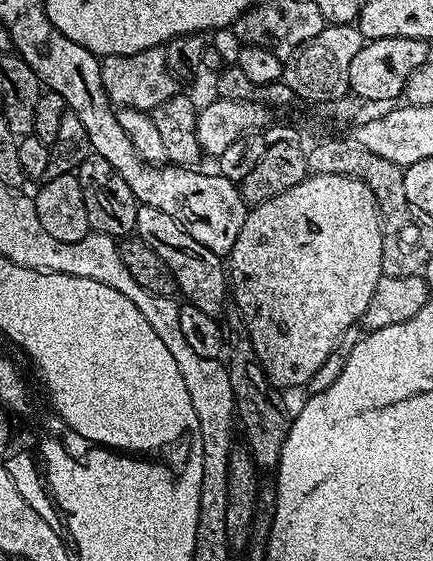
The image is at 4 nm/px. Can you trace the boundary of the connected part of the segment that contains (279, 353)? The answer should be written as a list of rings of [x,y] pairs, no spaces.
[[[313,173],[304,178],[302,183],[290,187],[290,191],[282,191],[282,195],[274,195],[266,199],[260,205],[253,205],[249,208],[246,223],[242,223],[242,232],[238,234],[238,243],[234,243],[230,254],[230,297],[234,307],[240,312],[244,320],[244,331],[247,338],[254,345],[264,373],[269,382],[277,389],[292,389],[295,385],[307,386],[309,379],[326,363],[330,351],[338,347],[338,339],[346,335],[346,327],[357,324],[363,318],[366,306],[370,304],[370,298],[374,296],[374,287],[378,287],[382,271],[382,243],[384,232],[380,226],[380,208],[374,199],[374,191],[366,187],[353,177],[338,175],[318,175]]]

